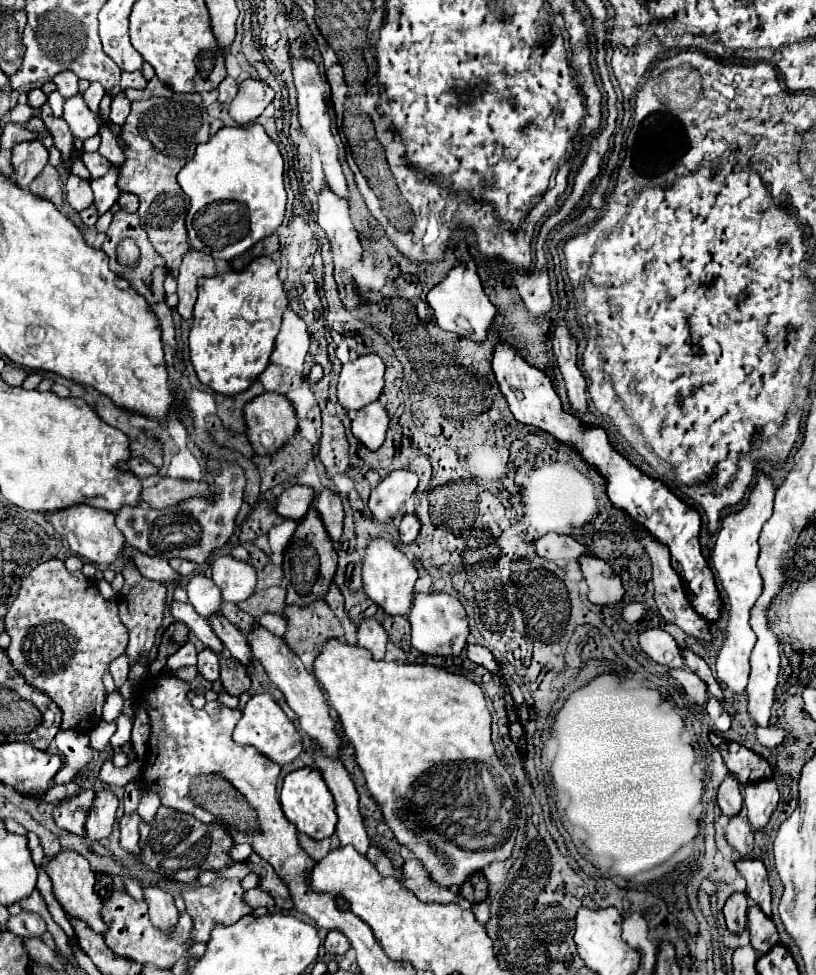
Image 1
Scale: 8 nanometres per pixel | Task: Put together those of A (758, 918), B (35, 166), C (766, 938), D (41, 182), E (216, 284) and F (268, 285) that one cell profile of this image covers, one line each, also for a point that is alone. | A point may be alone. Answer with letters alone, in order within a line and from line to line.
A C
B
D
E F

